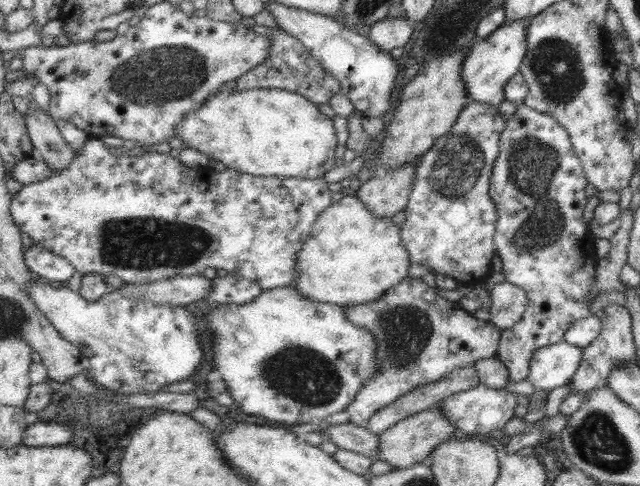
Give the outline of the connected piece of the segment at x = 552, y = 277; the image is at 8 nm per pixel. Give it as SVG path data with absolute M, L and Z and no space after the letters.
M518 104L515 112L506 119L506 126L504 130L500 132L500 138L498 138L498 156L496 156L493 162L492 172L489 178L488 194L490 195L490 201L494 203L494 210L496 211L496 224L494 226L494 234L492 236L492 243L494 243L494 253L500 258L502 263L501 273L504 275L504 281L514 283L515 286L522 288L525 292L527 299L527 306L524 309L524 313L519 322L516 322L508 331L502 331L499 334L499 341L495 355L503 363L503 366L508 370L508 382L516 382L526 378L529 372L529 361L531 355L541 346L548 346L563 341L566 330L580 318L587 318L589 315L594 314L594 310L589 308L591 304L591 287L594 282L594 270L596 270L597 256L594 254L594 240L593 236L589 236L588 225L584 223L582 217L582 210L584 210L584 204L586 204L586 194L584 193L584 186L586 186L586 179L583 175L581 162L578 157L574 155L570 139L566 129L550 117L548 114L539 113L537 110L532 110L524 104Z

